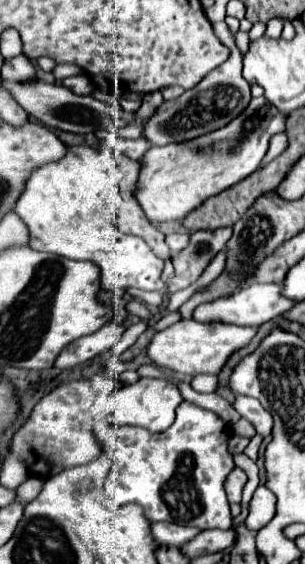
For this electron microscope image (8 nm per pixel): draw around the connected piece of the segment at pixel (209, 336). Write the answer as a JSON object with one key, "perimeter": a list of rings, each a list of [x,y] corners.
{"perimeter":[[[179,320],[177,324],[157,332],[149,344],[147,344],[147,358],[159,366],[167,368],[177,374],[219,374],[223,364],[227,362],[229,354],[237,348],[243,348],[257,328],[249,326],[233,326],[233,324],[221,324],[221,322],[211,322],[211,324],[201,324],[195,320]]]}

